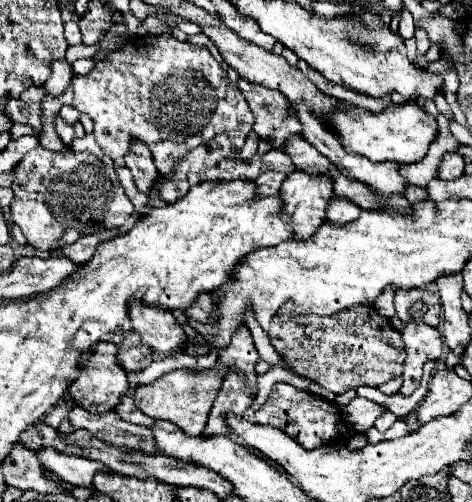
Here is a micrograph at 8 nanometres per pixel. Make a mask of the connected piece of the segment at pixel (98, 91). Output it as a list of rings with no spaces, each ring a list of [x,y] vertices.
[[[161,34],[157,40],[145,38],[141,44],[139,40],[135,44],[127,42],[119,50],[111,52],[109,58],[97,62],[87,76],[77,76],[75,80],[77,86],[73,90],[71,106],[79,112],[85,112],[93,120],[93,136],[103,148],[103,154],[111,160],[123,158],[129,152],[131,138],[135,136],[151,146],[155,168],[161,176],[167,176],[171,172],[171,166],[175,166],[181,156],[221,132],[229,136],[239,152],[245,144],[247,134],[253,130],[253,114],[245,96],[241,96],[241,90],[227,78],[227,72],[219,66],[211,52],[205,46],[179,42],[171,34]]]

